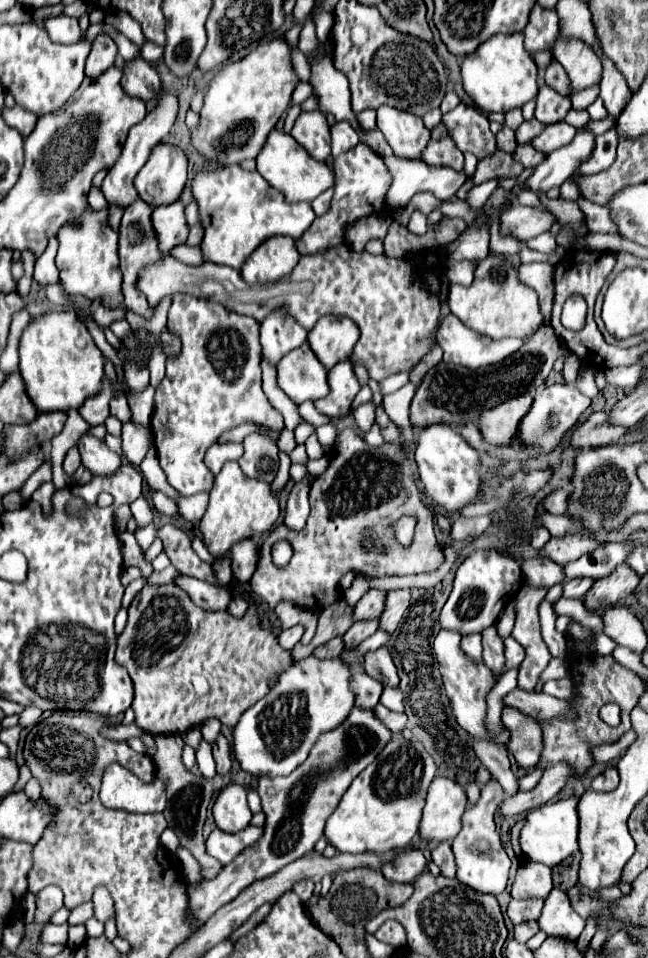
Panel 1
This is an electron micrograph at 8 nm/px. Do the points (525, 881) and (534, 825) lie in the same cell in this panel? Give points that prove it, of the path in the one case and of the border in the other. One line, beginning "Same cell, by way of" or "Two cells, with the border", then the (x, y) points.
Two cells, with the border (523, 862), (544, 863), (545, 865), (548, 865), (552, 868)

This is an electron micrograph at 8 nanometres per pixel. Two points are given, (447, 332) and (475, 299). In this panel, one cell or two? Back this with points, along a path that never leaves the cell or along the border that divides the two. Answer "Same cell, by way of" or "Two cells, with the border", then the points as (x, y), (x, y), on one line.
Two cells, with the border (450, 314), (456, 315), (469, 329), (474, 329), (477, 333), (483, 334), (487, 337), (491, 337), (491, 339), (512, 337), (524, 340)

